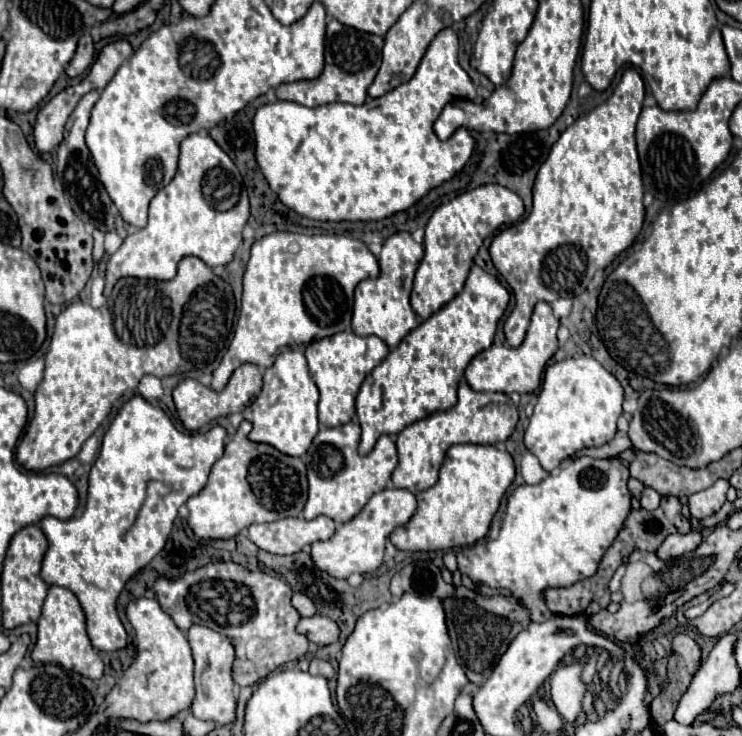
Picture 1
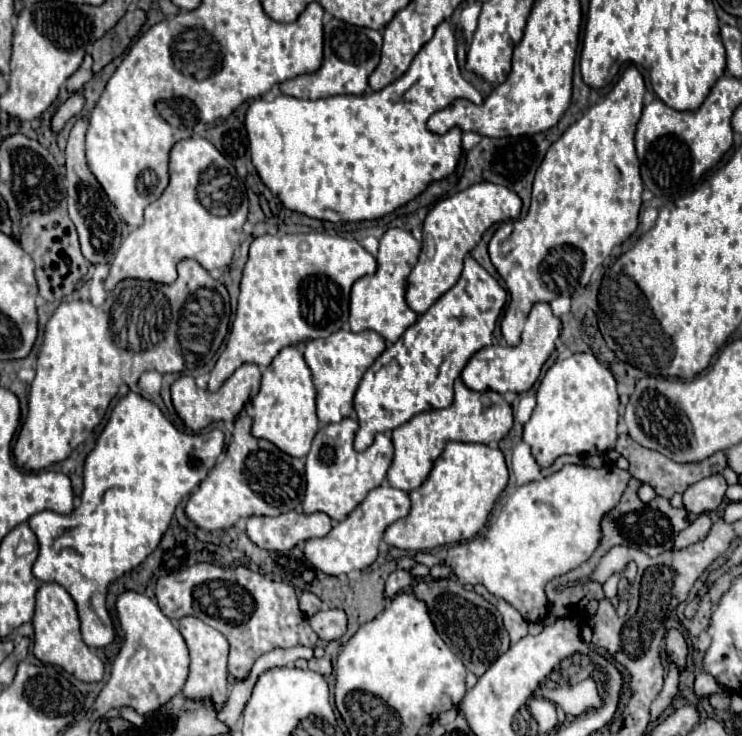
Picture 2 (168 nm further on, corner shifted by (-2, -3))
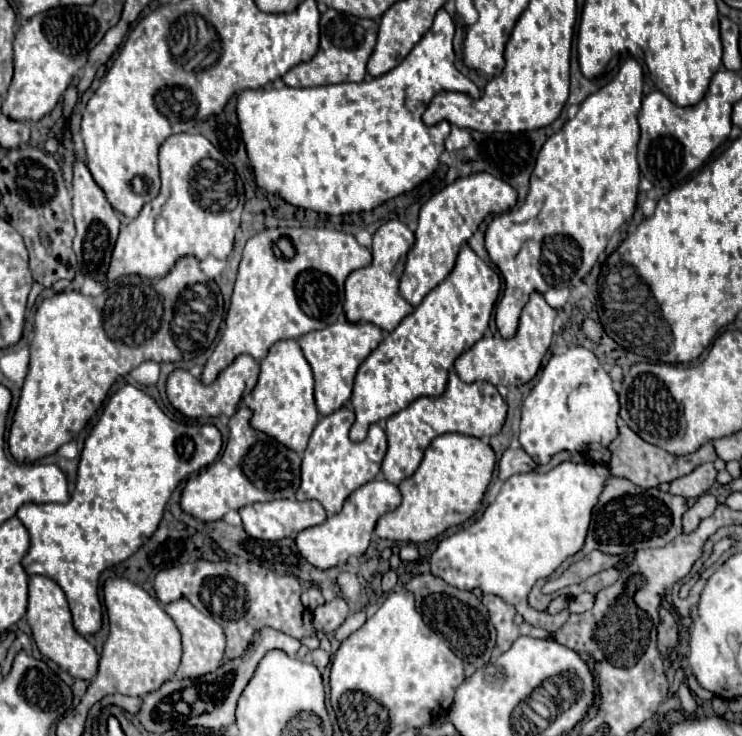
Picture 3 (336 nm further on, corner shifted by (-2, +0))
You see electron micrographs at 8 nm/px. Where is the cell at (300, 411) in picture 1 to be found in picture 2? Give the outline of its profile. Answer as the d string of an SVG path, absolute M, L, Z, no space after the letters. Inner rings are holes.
M287 346L275 356L275 360L263 372L261 390L251 400L251 404L255 408L255 438L265 438L273 442L279 450L291 454L293 458L303 458L309 452L311 442L319 430L319 420L315 414L315 386L301 348Z

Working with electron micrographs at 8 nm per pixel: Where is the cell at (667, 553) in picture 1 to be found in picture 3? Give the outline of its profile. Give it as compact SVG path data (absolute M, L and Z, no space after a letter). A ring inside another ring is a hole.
M703 493L701 497L697 497L697 501L683 515L683 531L691 533L701 519L713 515L715 507L717 507L717 499L711 493Z

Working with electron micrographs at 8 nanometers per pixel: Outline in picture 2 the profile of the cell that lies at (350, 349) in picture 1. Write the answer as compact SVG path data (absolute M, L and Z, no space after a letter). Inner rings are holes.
M339 330L325 340L311 340L305 346L305 362L313 372L313 382L317 388L317 416L321 424L335 424L343 418L349 418L353 412L351 398L355 396L355 386L359 386L359 378L363 378L363 370L383 354L385 340L377 332L351 332Z

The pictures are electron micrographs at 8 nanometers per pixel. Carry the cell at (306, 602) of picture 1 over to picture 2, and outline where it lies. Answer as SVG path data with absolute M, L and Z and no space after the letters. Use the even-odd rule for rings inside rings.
M303 592L303 594L299 596L299 608L301 608L301 612L303 612L305 616L313 616L315 612L319 612L319 610L323 608L323 602L321 602L315 594Z

